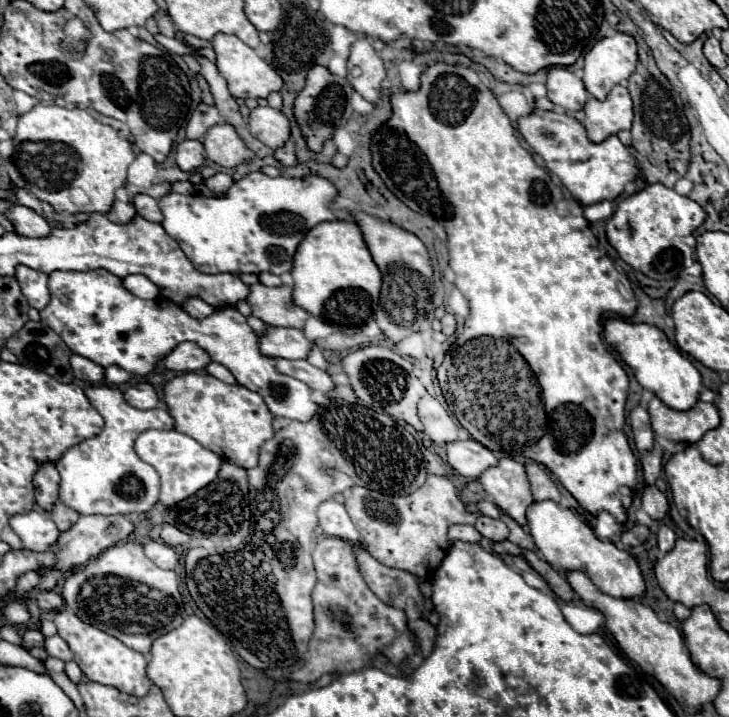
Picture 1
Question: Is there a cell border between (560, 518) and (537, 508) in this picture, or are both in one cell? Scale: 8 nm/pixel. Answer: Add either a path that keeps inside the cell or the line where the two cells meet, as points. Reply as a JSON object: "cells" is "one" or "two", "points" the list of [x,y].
{"cells":"one","points":[[548,509]]}

